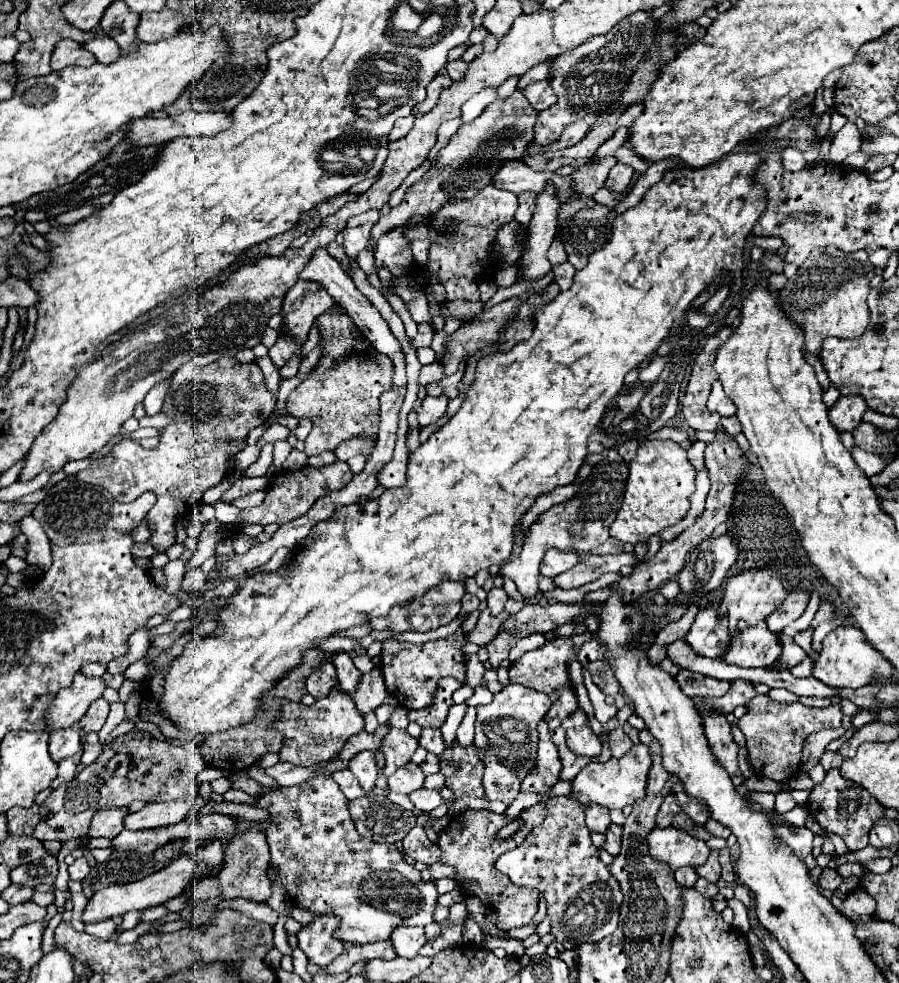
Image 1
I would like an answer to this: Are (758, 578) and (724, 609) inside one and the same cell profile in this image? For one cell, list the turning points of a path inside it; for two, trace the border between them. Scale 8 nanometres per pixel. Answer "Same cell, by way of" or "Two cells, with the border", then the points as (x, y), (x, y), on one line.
Same cell, by way of (753, 585), (724, 606)

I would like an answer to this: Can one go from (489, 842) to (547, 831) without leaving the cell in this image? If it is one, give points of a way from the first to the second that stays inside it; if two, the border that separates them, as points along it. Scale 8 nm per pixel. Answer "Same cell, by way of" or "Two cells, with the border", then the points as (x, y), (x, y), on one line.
Two cells, with the border (510, 879), (495, 867), (496, 860), (503, 853), (520, 845), (523, 839), (545, 820), (545, 815), (547, 814), (545, 803)

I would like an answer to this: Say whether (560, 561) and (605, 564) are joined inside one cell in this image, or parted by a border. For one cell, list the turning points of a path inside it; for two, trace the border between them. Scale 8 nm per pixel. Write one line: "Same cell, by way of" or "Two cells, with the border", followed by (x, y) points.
Two cells, with the border (553, 578), (562, 575), (565, 571), (568, 571), (569, 569), (575, 568), (580, 561), (579, 554)

